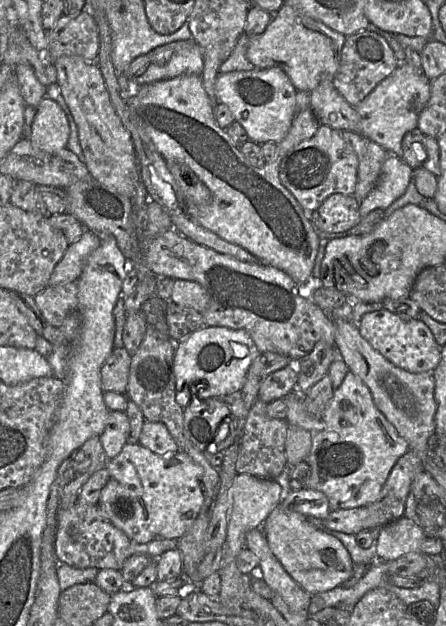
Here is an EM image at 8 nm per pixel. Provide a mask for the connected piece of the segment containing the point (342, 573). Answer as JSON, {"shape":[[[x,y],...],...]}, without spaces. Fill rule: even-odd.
{"shape":[[[279,504],[262,524],[267,543],[286,572],[311,595],[346,583],[353,575],[354,563],[344,545],[334,536],[313,526],[306,516]]]}

